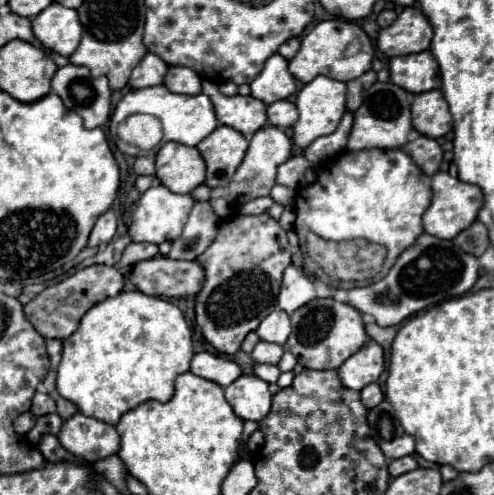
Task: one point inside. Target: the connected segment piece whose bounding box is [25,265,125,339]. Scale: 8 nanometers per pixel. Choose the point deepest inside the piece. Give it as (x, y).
(55, 313)

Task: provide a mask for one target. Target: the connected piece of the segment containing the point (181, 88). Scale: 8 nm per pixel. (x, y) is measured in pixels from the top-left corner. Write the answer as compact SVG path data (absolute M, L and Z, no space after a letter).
M169 67L163 85L167 85L171 93L197 95L201 91L201 77L189 67Z

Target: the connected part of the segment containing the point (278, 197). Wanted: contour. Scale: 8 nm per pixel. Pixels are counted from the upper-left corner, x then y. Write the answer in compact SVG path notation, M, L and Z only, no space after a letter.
M275 185L273 191L271 191L271 197L273 197L277 203L281 203L281 205L289 205L289 203L293 203L295 193L293 193L291 189L287 189L285 185Z

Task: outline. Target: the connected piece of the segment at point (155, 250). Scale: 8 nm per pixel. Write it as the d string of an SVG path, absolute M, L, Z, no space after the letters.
M131 243L127 245L125 253L123 253L123 259L121 259L121 265L135 265L139 261L145 261L145 259L153 259L155 255L159 255L159 247L157 245L151 245L151 243Z

